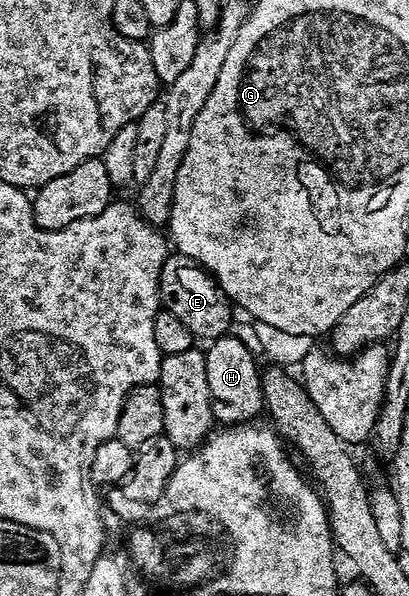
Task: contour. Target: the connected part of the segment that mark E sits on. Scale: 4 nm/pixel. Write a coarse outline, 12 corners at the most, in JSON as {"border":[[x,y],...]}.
{"border":[[168,253],[162,309],[196,340],[224,337],[232,303],[197,260]]}

